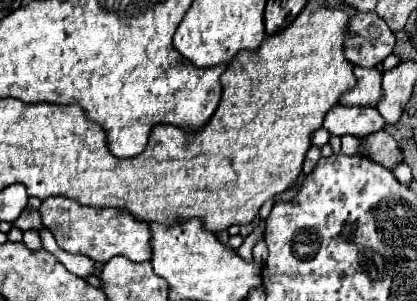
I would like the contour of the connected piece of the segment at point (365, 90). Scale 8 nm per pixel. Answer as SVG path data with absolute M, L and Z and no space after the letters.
M355 67L355 77L357 77L357 87L345 93L345 97L341 97L341 105L375 107L383 93L383 87L381 87L383 75L375 67Z

